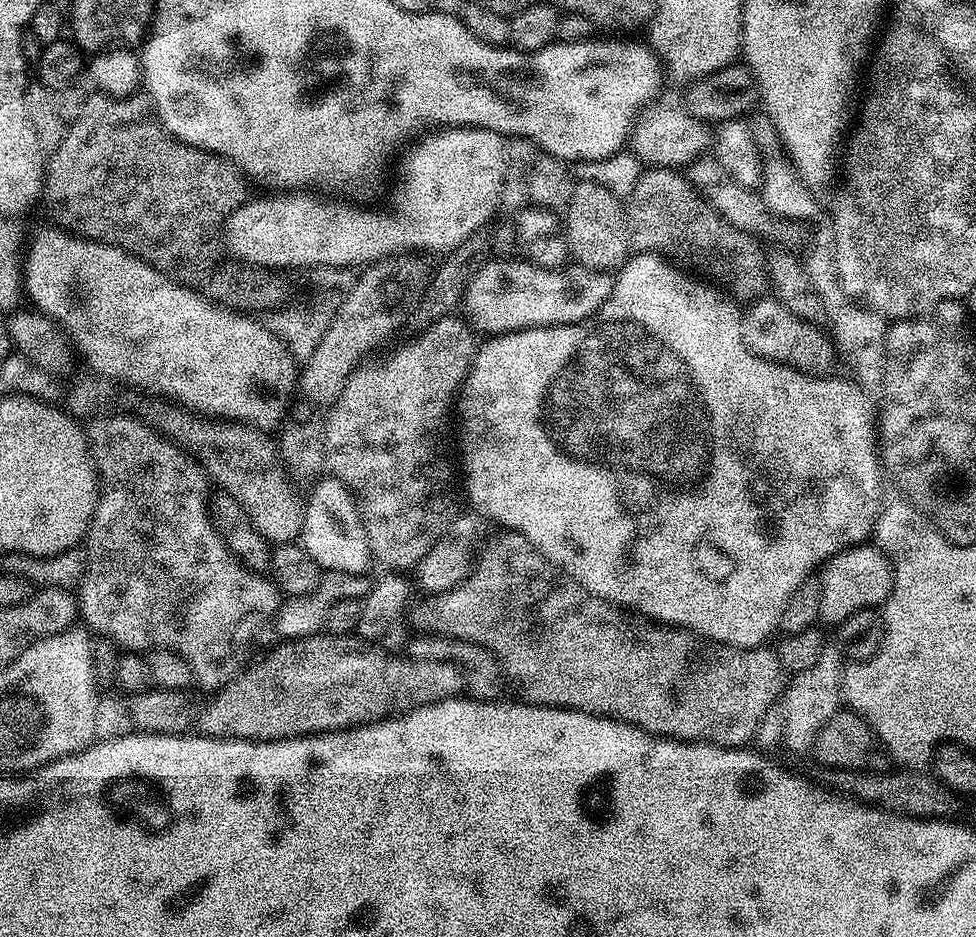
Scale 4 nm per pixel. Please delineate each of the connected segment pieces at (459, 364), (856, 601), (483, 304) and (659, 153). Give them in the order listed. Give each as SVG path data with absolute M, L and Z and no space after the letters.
M453 314L442 318L441 321L434 322L428 329L422 329L415 333L393 356L388 356L385 360L380 360L377 364L365 362L349 376L342 394L334 402L334 406L328 411L328 421L326 422L326 468L335 479L343 482L352 492L352 497L356 500L356 505L362 518L362 526L366 530L368 539L368 549L372 551L372 560L375 563L385 564L388 570L412 570L416 563L438 542L440 535L446 531L452 517L457 515L456 496L452 493L452 464L448 461L448 456L444 453L444 439L448 436L448 415L453 415L454 401L457 399L460 386L468 376L468 371L472 368L472 359L476 357L478 347L477 337L473 329L469 327L463 319L459 320L459 315Z
M865 542L842 550L831 556L829 560L825 560L819 569L818 579L820 581L820 620L832 626L839 626L842 622L846 622L846 618L850 618L850 614L858 614L858 610L867 608L879 609L887 602L888 595L892 592L892 564L879 546L872 542Z
M492 258L488 262L476 269L471 280L468 283L468 288L464 292L462 308L463 311L468 311L466 320L469 325L477 333L484 332L488 336L498 336L501 332L520 332L524 328L553 328L556 324L576 324L579 320L585 320L587 316L592 316L603 306L604 300L612 293L614 283L613 277L606 272L592 272L592 288L568 288L568 284L564 280L560 280L561 273L551 268L540 268L537 264L529 262L527 259L521 258Z
M649 106L636 117L630 133L630 152L648 168L683 169L694 164L713 147L714 136L709 125L694 118L683 107L656 108Z

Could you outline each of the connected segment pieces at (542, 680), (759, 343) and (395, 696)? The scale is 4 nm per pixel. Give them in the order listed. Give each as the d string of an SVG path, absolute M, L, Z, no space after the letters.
M505 531L504 536L496 536L488 545L481 547L478 552L478 559L475 561L474 567L469 571L468 577L463 580L458 586L454 586L450 590L445 592L433 592L431 594L425 595L423 597L424 601L421 604L413 603L410 608L410 616L412 612L412 620L410 619L410 624L417 633L423 634L425 636L449 636L455 640L461 640L462 642L474 642L478 646L482 646L487 650L487 652L492 652L496 655L496 659L500 662L500 669L504 671L505 681L510 685L511 691L512 688L517 692L519 699L526 704L540 704L544 708L573 708L575 712L589 712L595 716L610 716L613 720L623 720L626 724L634 724L636 727L642 729L643 732L650 732L653 736L666 736L673 740L686 740L689 742L703 742L706 744L717 744L723 748L742 748L747 745L749 741L755 737L758 726L762 722L762 718L766 714L766 710L772 707L773 704L777 703L783 697L784 689L786 687L786 673L784 667L780 665L779 655L775 651L772 652L768 649L768 646L761 646L758 648L732 648L729 644L718 644L714 640L705 640L703 636L698 636L694 632L687 631L683 628L678 628L675 626L665 626L657 621L649 620L647 616L642 616L638 612L633 612L627 608L622 608L618 604L612 604L609 600L603 600L598 598L594 594L590 594L582 587L578 581L573 580L572 577L564 575L559 568L555 568L551 562L542 555L538 549L525 536L521 536L519 532L509 532Z
M761 298L749 303L740 325L746 346L755 356L797 368L807 376L828 376L831 368L838 364L838 353L831 335L823 327L798 318L798 314L790 314L790 310L775 298Z
M317 634L300 640L284 640L268 654L265 660L257 659L251 666L245 667L240 675L213 695L216 697L205 708L203 705L198 716L199 735L219 740L294 740L297 736L342 732L346 728L390 720L443 700L455 700L466 688L464 671L457 664L405 658L385 652L383 647L362 640L355 634Z

